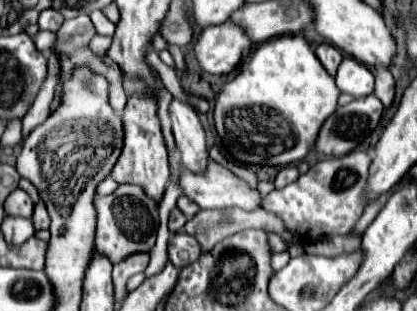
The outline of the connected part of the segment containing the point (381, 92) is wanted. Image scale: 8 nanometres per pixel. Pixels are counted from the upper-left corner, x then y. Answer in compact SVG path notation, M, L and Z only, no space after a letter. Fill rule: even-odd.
M375 68L375 96L383 102L385 108L391 106L395 98L395 80L387 68Z

